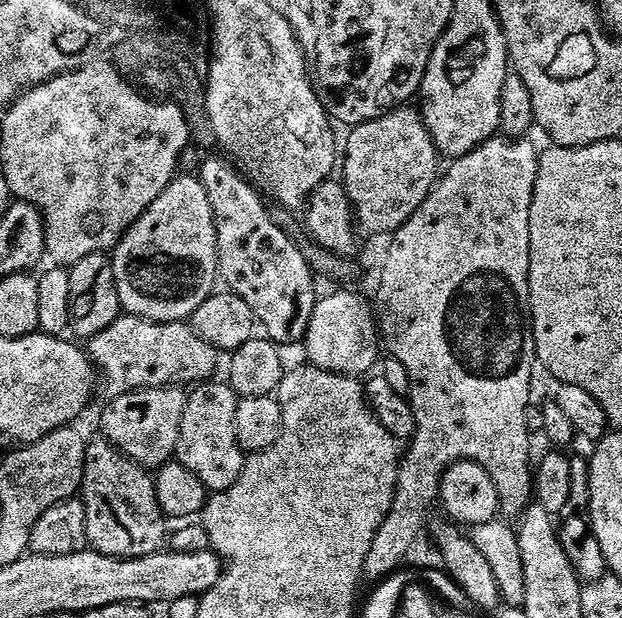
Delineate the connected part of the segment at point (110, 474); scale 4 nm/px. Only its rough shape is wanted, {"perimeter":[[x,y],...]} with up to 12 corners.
{"perimeter":[[106,437],[87,447],[90,549],[160,553],[156,479]]}

